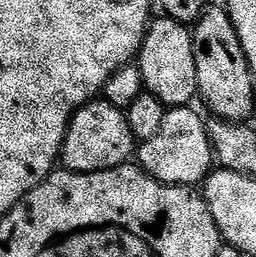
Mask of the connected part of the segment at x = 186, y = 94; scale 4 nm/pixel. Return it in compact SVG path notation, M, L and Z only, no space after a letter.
M156 18L148 25L148 32L144 36L144 44L140 47L138 67L144 79L145 89L156 96L166 106L188 106L197 99L198 70L194 66L194 46L189 25L179 24L177 20Z

